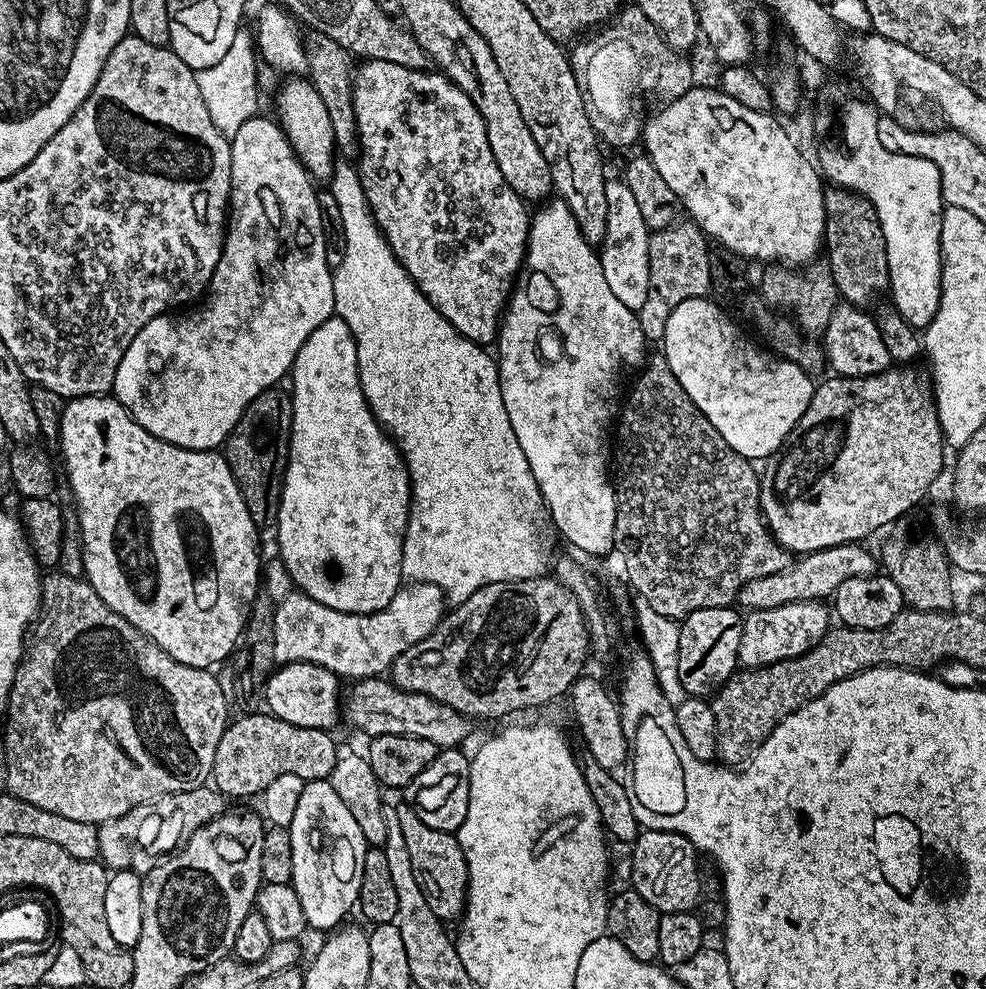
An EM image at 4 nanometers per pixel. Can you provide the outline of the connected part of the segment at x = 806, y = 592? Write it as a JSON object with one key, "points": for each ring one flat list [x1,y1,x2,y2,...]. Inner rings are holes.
{"points":[[860,542,839,544,801,555,793,559,788,568,780,570,778,574,766,574,762,578,754,578,746,582,746,586,740,588,735,603,748,612,757,612,775,608,783,609,787,604,797,605,804,600,827,601,835,597,838,586,842,586,846,578,862,578,873,575,877,571,877,557,873,553,871,556,864,547,865,545]]}

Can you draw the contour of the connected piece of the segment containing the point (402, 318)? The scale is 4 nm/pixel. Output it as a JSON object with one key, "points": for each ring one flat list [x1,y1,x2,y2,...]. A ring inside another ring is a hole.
{"points":[[348,162,337,163,335,172,332,173,330,181,330,191,334,194,334,199,338,201,338,210,342,210,342,227,346,230,346,254,342,254,342,266,338,266,332,274,332,285,334,286,334,302,336,303,335,315,341,320,345,320,352,331,352,342,356,345,356,365,358,366,358,374,360,375,360,385,362,386,362,394,366,398,369,410,374,413,376,420,380,423,380,427,384,429,387,435,396,441,397,448,400,449,400,455,404,457,404,465,408,467,408,477,412,483,412,505,408,511,408,525,404,531,404,545,402,546,402,577,405,581,415,582,418,584,433,584,438,586,444,592,445,601,449,605,455,606,466,602,466,598,470,598,470,594,474,594,482,586,493,584,494,582,515,582,515,580,529,580,535,576,543,576,549,571,550,560,548,564,548,540,544,537,544,527,549,527,550,517,544,507,544,496,540,492,538,482,534,478,534,474,530,470,530,462,526,462,526,454,522,454,522,446,518,446,518,437,514,435,514,426,510,426,510,418,506,415,506,406,502,402,502,386,500,385,500,369,497,361,488,353,487,347,475,344,470,338,466,338,458,330,454,330,454,326,450,322,446,322,446,318,442,318,442,314,438,314,438,310,431,304,422,294,422,290,418,290,418,286,410,278,407,270,400,265,400,260,392,252,392,248,388,245,387,238,384,237,380,227,376,225,376,219,372,216,372,211,368,208,366,196,362,190,362,182,360,181,360,173,355,167,352,168]]}

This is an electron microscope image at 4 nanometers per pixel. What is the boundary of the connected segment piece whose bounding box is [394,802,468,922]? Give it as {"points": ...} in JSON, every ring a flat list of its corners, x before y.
{"points":[[400,802,394,808,398,818,398,826,402,830,402,839,406,841,406,850,410,853,410,866,414,866,414,878,418,878,418,886,422,894,426,894,426,902,430,902,430,910,438,914,445,922,459,921,464,915,464,905,468,898,468,867,462,854,462,846,451,832,434,830,434,826,426,826,422,818,407,802]]}

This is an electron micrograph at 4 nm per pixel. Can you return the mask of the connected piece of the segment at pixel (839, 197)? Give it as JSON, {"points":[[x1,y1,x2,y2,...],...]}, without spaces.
{"points":[[825,187,823,247,826,252,828,248,826,263,834,274,834,282,840,292,840,300,843,303,853,304,856,308,867,309,869,306,875,305,883,297,880,296,883,292,885,295,889,291,886,238,882,234,882,226,878,222,878,214,866,197,859,196,856,192,851,192,849,188]]}

